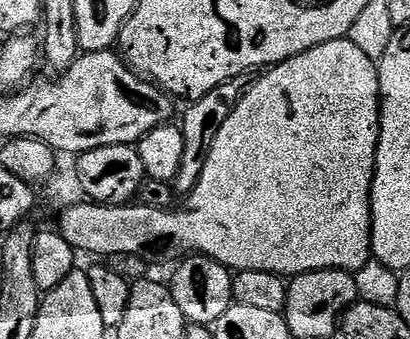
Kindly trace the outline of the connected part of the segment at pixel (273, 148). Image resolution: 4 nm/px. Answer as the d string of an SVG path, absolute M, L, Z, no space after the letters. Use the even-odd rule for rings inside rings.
M348 39L324 43L320 47L312 47L300 55L287 61L281 61L269 71L263 72L262 77L254 86L247 88L239 96L238 105L228 115L224 127L216 135L216 143L212 143L212 151L208 151L204 171L196 183L196 187L185 198L183 209L171 207L165 211L154 210L151 205L141 203L127 203L124 205L99 205L97 203L81 203L70 205L61 210L62 226L60 232L64 239L68 239L75 251L82 249L86 253L95 253L95 258L109 259L112 255L136 255L137 257L153 258L154 229L158 237L166 241L166 253L170 257L185 258L190 254L198 254L219 261L231 271L268 271L279 275L297 275L311 273L321 269L343 269L345 273L357 274L372 261L372 215L370 214L370 196L374 182L374 168L378 154L378 136L382 130L382 92L378 82L378 66L356 43Z

